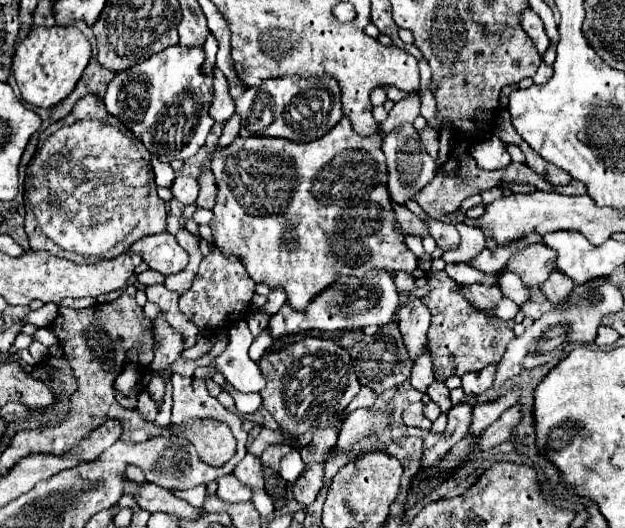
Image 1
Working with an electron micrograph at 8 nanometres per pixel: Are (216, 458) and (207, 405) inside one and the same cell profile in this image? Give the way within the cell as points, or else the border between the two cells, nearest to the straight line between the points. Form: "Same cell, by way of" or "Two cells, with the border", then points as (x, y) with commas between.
Two cells, with the border (198, 418), (212, 418), (229, 425), (237, 441), (237, 449), (234, 456)

